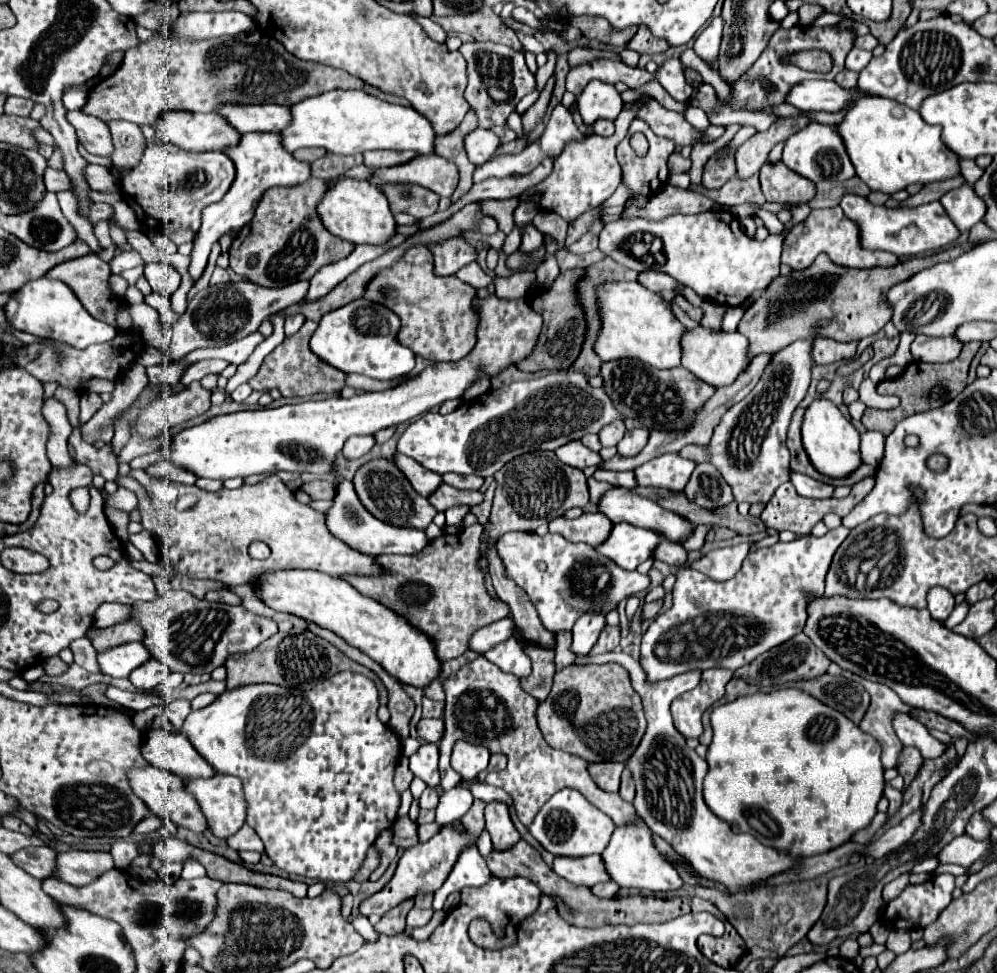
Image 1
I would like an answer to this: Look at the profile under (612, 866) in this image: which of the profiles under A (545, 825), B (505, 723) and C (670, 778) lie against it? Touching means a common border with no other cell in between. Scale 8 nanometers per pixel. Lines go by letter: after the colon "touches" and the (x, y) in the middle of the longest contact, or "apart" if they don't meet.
A: touches (609, 840)
B: touches (627, 824)
C: touches (647, 826)

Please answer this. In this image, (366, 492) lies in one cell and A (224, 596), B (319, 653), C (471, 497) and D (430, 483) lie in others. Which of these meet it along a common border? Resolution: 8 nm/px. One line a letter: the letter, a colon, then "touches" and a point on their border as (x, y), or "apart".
A: apart
B: apart
C: touches (432, 504)
D: touches (408, 479)

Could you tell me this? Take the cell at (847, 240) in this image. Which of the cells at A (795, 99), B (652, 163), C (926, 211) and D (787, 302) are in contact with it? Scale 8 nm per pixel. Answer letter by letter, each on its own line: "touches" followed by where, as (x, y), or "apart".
A: apart
B: apart
C: touches (858, 234)
D: touches (843, 266)

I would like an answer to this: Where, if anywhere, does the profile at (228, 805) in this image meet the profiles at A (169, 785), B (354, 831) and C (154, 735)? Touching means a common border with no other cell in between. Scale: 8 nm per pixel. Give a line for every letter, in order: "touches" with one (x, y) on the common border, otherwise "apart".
A: touches (196, 802)
B: touches (242, 790)
C: touches (198, 777)

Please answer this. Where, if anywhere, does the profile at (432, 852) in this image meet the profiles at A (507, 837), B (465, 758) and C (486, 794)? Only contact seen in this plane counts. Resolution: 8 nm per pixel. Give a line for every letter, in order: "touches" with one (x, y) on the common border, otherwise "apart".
A: touches (484, 817)
B: apart
C: touches (480, 799)

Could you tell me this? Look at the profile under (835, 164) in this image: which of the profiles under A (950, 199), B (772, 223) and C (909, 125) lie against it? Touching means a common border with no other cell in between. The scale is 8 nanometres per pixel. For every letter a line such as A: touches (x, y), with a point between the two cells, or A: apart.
A: apart
B: apart
C: touches (845, 149)

